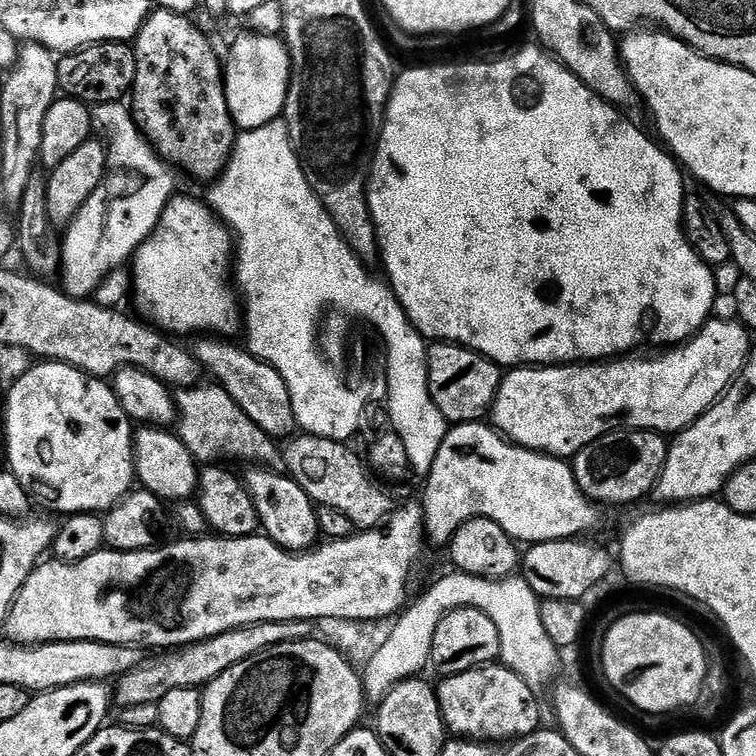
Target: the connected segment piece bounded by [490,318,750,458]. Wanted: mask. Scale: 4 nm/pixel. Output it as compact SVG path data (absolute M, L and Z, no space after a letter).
M732 318L716 319L709 319L692 339L683 341L682 346L661 351L664 353L653 360L612 358L607 362L513 368L501 379L500 389L492 404L491 423L511 443L528 448L531 452L542 452L546 456L557 458L575 458L581 450L590 446L590 442L603 438L607 432L619 429L623 420L629 420L632 423L629 425L636 430L651 430L661 434L678 433L706 410L710 410L710 406L727 392L748 360L749 329Z

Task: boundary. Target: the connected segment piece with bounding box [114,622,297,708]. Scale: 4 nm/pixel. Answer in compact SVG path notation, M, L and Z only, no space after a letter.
M292 622L238 628L234 632L224 632L220 636L211 636L209 640L202 640L199 644L189 644L179 650L169 651L167 654L153 655L156 656L153 660L144 658L140 665L134 666L132 670L115 681L115 703L120 708L159 704L162 698L166 698L166 694L170 694L170 690L178 690L179 688L203 689L211 684L214 678L218 678L226 670L230 670L230 666L250 658L254 653L271 645L274 638L295 637L297 635L296 628L297 625Z

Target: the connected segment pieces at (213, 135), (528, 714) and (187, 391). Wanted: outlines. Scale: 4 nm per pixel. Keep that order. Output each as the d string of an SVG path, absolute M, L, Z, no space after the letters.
M162 7L149 11L134 41L136 73L130 93L130 107L137 128L165 164L181 173L189 172L196 180L212 182L228 164L238 129L232 123L228 104L224 100L221 57L220 60L216 57L211 42L188 20L191 19L187 15Z
M493 662L483 668L475 668L462 674L443 677L435 685L436 697L440 703L440 713L444 719L444 727L453 737L477 742L493 742L492 740L515 741L537 731L540 724L540 704L536 701L537 689L522 679L514 670L504 667L503 663Z
M196 384L179 389L174 396L177 410L177 435L197 463L214 464L219 461L218 458L230 456L242 462L250 462L252 466L283 473L286 466L277 441L266 435L226 394L224 388L216 384L202 385Z

